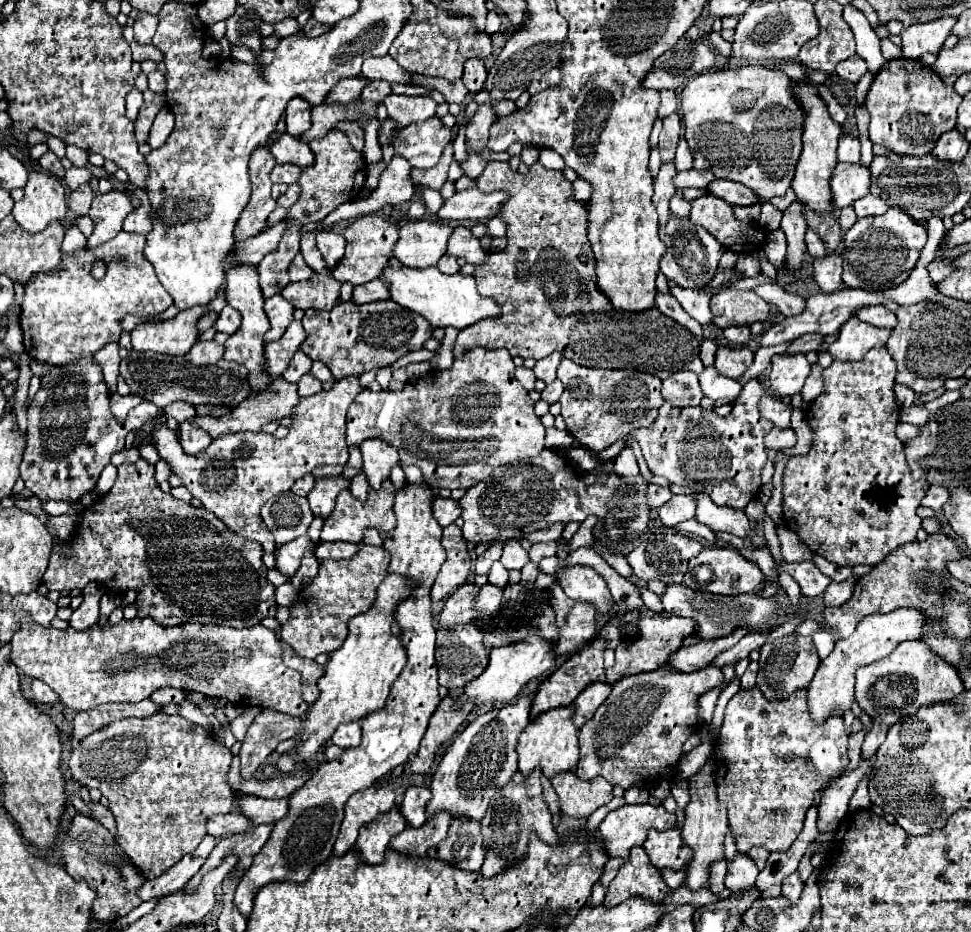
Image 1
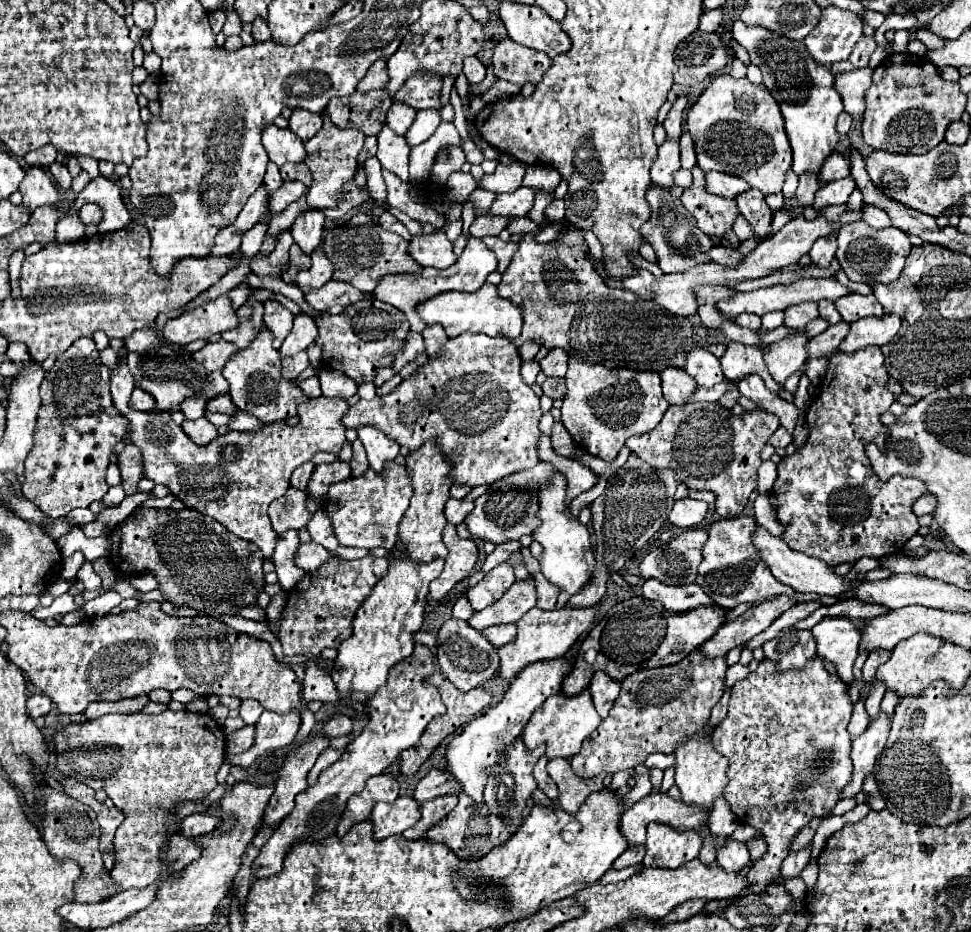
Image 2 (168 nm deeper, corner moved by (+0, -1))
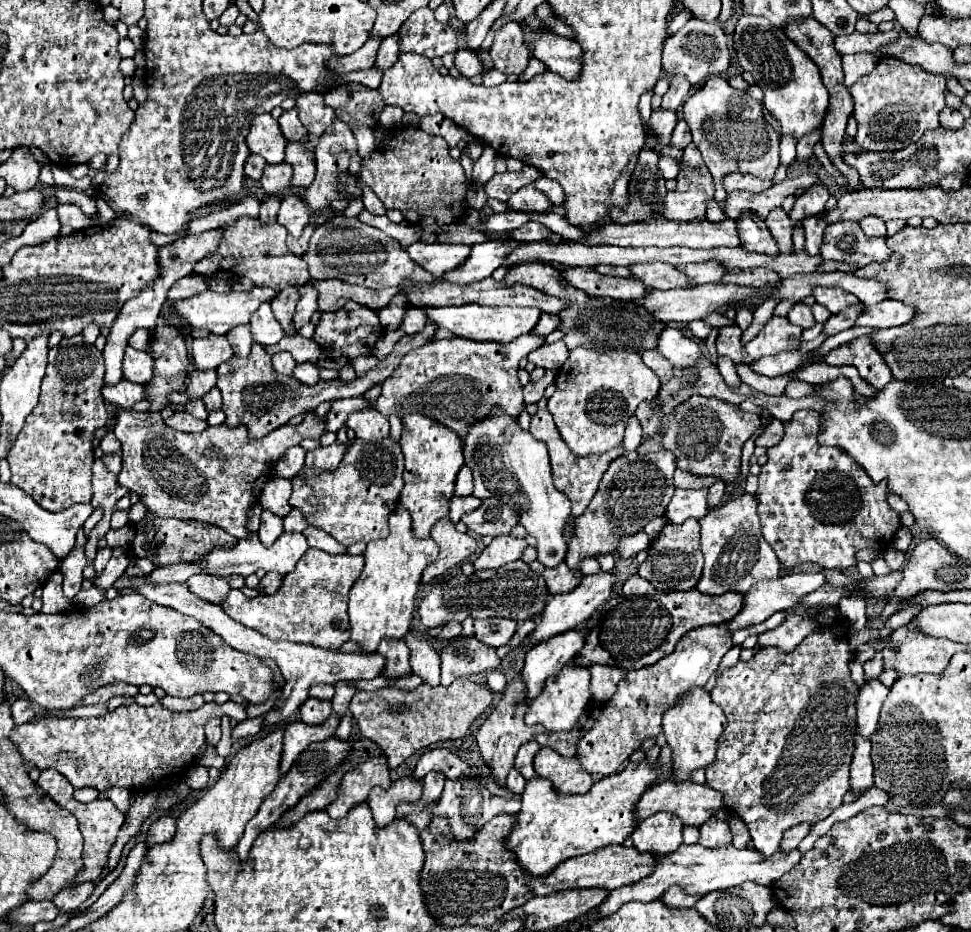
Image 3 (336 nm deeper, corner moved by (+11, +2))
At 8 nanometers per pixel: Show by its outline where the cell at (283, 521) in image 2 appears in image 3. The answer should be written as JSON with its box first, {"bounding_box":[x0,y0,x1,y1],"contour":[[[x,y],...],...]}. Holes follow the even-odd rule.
{"bounding_box":[259,476,291,518],"contour":[[[271,476],[259,496],[259,504],[263,510],[269,510],[269,512],[285,518],[291,512],[289,496],[291,496],[291,480]]]}

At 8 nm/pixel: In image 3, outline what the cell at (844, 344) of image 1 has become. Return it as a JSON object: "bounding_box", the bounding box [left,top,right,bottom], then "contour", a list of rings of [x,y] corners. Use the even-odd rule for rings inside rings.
{"bounding_box":[855,300,913,328],"contour":[[[883,300],[875,306],[865,306],[861,316],[857,316],[855,326],[869,326],[869,328],[891,328],[901,326],[913,318],[913,306],[905,306],[897,300]]]}

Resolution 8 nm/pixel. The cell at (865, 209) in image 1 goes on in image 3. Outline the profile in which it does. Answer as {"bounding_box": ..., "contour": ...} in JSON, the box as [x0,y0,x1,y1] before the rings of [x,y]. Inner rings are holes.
{"bounding_box":[859,216,887,236],"contour":[[[865,216],[865,220],[861,220],[859,224],[867,236],[885,236],[887,234],[885,222],[879,220],[877,216]]]}

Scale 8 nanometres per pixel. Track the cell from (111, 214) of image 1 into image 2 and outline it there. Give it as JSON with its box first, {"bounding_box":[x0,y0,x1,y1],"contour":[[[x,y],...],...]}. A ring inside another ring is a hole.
{"bounding_box":[78,203,102,225],"contour":[[[88,203],[88,205],[84,205],[84,207],[78,211],[78,217],[80,217],[80,221],[82,221],[84,225],[90,225],[90,223],[98,225],[100,219],[102,219],[102,211],[100,211],[100,207],[96,207],[94,203]]]}

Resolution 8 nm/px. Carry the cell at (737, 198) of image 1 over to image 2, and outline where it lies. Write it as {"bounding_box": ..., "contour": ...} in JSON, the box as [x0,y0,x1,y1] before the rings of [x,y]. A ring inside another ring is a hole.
{"bounding_box":[736,189,772,241],"contour":[[[748,189],[744,191],[742,195],[736,197],[736,203],[738,203],[738,209],[740,213],[748,219],[752,231],[754,231],[754,237],[764,241],[772,235],[772,229],[770,229],[770,223],[772,223],[772,209],[766,205],[764,201],[764,195],[756,189]]]}

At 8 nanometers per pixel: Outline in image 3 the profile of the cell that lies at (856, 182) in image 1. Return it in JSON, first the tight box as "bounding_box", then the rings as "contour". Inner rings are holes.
{"bounding_box":[789,184,829,220],"contour":[[[813,184],[811,188],[807,188],[797,200],[795,206],[789,214],[791,220],[801,220],[813,214],[819,214],[825,210],[825,202],[829,200],[829,190],[825,184]]]}

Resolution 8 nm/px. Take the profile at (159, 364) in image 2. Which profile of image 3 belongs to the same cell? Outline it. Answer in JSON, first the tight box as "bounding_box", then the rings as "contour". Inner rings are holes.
{"bounding_box":[123,346,153,384],"contour":[[[131,346],[125,350],[123,376],[135,384],[149,384],[153,380],[153,356],[149,352],[139,352]]]}

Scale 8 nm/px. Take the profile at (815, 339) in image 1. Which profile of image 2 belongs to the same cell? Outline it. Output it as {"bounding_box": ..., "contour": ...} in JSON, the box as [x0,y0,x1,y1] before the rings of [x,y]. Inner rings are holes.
{"bounding_box":[808,321,850,357],"contour":[[[840,321],[836,325],[830,325],[824,333],[812,337],[808,343],[808,355],[810,357],[822,357],[822,355],[834,351],[844,341],[844,337],[848,335],[848,327],[850,327],[848,323]]]}

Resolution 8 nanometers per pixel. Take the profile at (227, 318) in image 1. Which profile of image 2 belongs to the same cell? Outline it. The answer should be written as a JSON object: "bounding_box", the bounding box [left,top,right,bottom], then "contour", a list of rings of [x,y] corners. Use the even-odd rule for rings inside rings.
{"bounding_box":[222,301,262,349],"contour":[[[248,301],[244,307],[240,307],[238,315],[240,315],[240,325],[232,331],[222,333],[222,339],[234,343],[238,349],[248,347],[248,343],[252,343],[252,339],[258,335],[260,327],[262,327],[262,303],[256,301]]]}

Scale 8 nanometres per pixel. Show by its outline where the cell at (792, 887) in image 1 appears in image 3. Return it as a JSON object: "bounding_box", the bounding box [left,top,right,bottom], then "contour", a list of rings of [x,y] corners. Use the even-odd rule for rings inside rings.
{"bounding_box":[781,824,811,852],"contour":[[[797,824],[793,828],[789,828],[789,832],[785,832],[783,842],[781,842],[781,852],[791,852],[797,848],[797,844],[807,836],[807,832],[811,830],[811,824]]]}

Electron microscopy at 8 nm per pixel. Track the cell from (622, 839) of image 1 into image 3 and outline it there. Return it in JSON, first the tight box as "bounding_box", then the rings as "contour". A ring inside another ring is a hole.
{"bounding_box":[635,780,725,826],"contour":[[[671,780],[663,782],[663,784],[653,784],[637,802],[635,806],[635,818],[637,822],[643,822],[645,818],[649,818],[651,814],[657,814],[657,812],[669,812],[669,814],[675,814],[683,820],[685,826],[701,826],[705,820],[709,820],[709,816],[717,810],[717,808],[725,808],[723,800],[721,800],[721,794],[715,792],[713,788],[709,788],[707,784],[705,786],[699,786],[699,784],[693,784],[693,782],[685,782],[685,784],[673,784]]]}

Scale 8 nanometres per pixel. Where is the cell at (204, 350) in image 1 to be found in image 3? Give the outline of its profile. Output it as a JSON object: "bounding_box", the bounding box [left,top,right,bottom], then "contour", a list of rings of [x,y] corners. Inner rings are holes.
{"bounding_box":[191,334,233,370],"contour":[[[209,334],[205,340],[193,340],[191,342],[193,352],[193,366],[197,370],[213,370],[219,364],[233,358],[233,348],[229,346],[225,336]]]}

